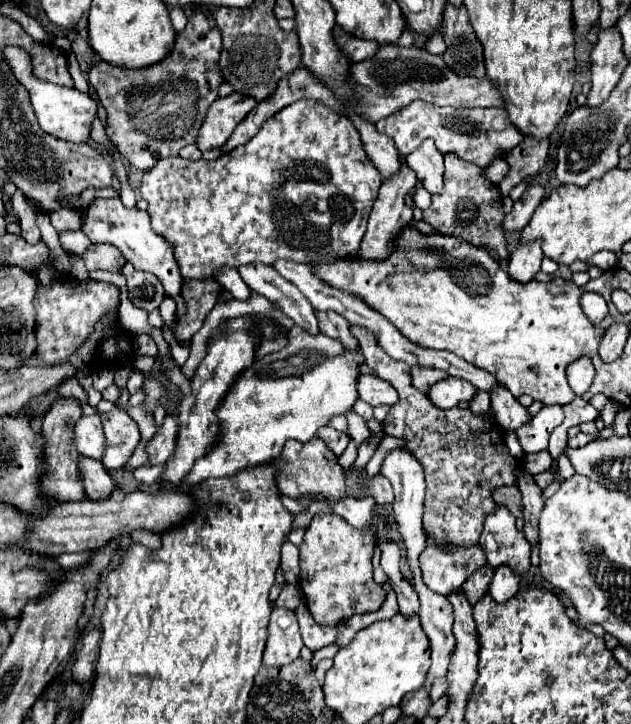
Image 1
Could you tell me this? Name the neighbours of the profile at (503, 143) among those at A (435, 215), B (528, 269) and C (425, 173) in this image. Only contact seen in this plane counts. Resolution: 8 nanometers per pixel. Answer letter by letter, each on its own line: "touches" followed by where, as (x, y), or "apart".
A: touches (466, 160)
B: apart
C: touches (422, 142)

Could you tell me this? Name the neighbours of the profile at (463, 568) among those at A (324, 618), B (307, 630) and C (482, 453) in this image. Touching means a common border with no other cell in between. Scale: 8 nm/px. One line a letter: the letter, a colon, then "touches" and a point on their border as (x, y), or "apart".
A: apart
B: apart
C: touches (451, 544)

